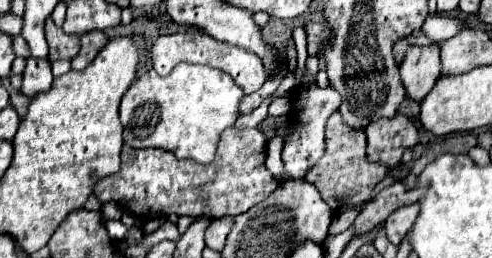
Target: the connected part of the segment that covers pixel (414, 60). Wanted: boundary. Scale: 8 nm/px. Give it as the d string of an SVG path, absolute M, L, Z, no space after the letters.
M413 45L407 51L405 61L399 67L401 83L405 85L407 97L413 101L423 101L425 95L433 89L439 79L439 47L417 47Z

